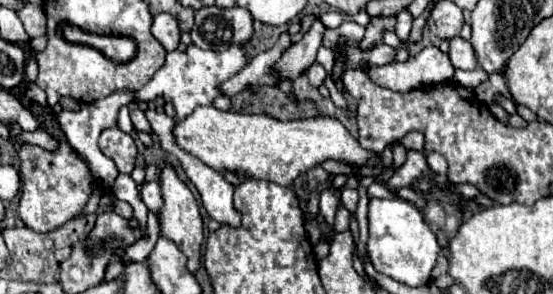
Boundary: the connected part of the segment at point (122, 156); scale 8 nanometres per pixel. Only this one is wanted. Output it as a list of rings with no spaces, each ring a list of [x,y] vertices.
[[[105,129],[99,137],[99,149],[115,161],[117,169],[123,173],[131,173],[135,167],[135,141],[129,133],[123,133],[121,129]]]

